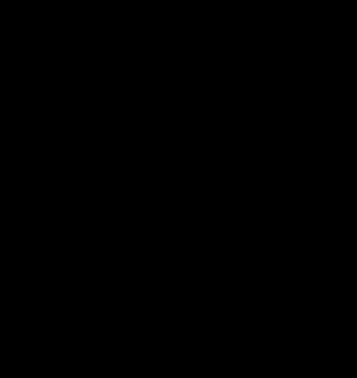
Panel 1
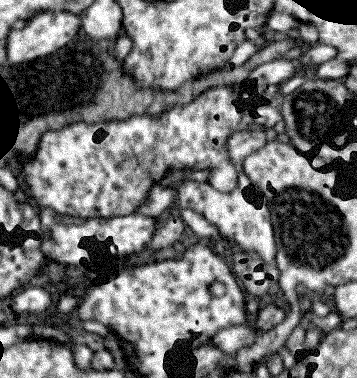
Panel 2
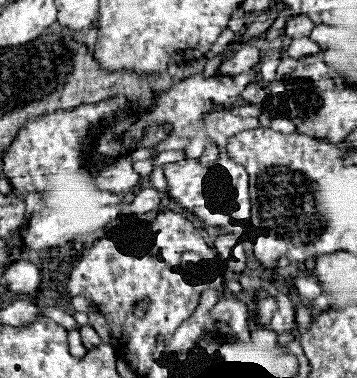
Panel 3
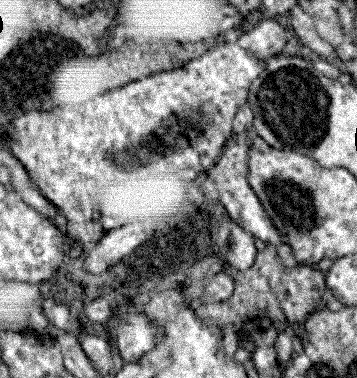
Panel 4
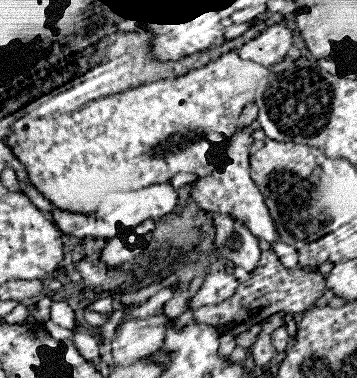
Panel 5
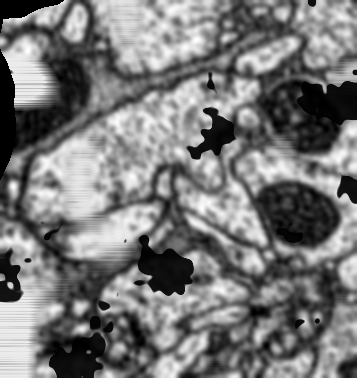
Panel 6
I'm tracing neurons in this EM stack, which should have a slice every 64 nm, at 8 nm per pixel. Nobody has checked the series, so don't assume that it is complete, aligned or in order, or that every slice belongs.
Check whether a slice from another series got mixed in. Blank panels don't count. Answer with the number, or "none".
none

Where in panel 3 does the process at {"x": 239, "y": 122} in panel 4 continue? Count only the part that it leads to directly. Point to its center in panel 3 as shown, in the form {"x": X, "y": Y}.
{"x": 255, "y": 94}

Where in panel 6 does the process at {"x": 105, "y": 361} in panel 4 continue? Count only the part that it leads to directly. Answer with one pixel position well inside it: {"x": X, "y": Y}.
{"x": 119, "y": 351}

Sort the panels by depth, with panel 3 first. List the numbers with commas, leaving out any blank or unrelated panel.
3, 2, 6, 5, 4

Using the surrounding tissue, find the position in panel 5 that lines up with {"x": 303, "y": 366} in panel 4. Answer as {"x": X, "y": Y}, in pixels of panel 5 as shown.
{"x": 298, "y": 361}

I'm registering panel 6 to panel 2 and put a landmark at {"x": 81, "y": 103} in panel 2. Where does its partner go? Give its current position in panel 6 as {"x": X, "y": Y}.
{"x": 68, "y": 116}

